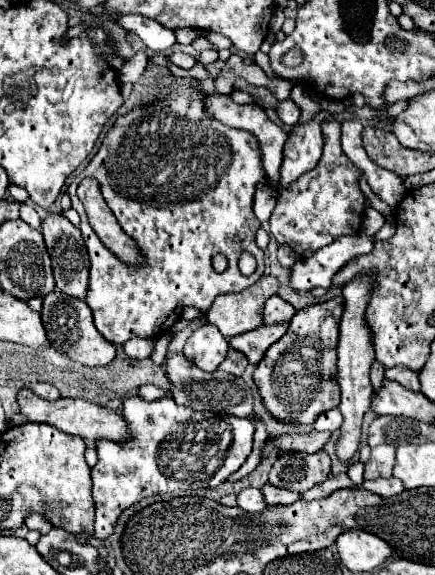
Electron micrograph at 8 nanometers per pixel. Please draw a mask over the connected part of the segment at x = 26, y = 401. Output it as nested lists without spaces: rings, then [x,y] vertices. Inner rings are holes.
[[[22,388],[18,392],[18,404],[20,404],[20,412],[30,420],[30,422],[42,422],[42,424],[50,424],[66,434],[74,434],[80,438],[88,438],[88,440],[98,440],[98,438],[112,438],[116,442],[120,442],[126,436],[126,422],[124,418],[120,418],[118,412],[106,410],[98,404],[92,404],[88,400],[74,400],[74,398],[60,398],[54,402],[42,400],[38,398],[32,390]]]

